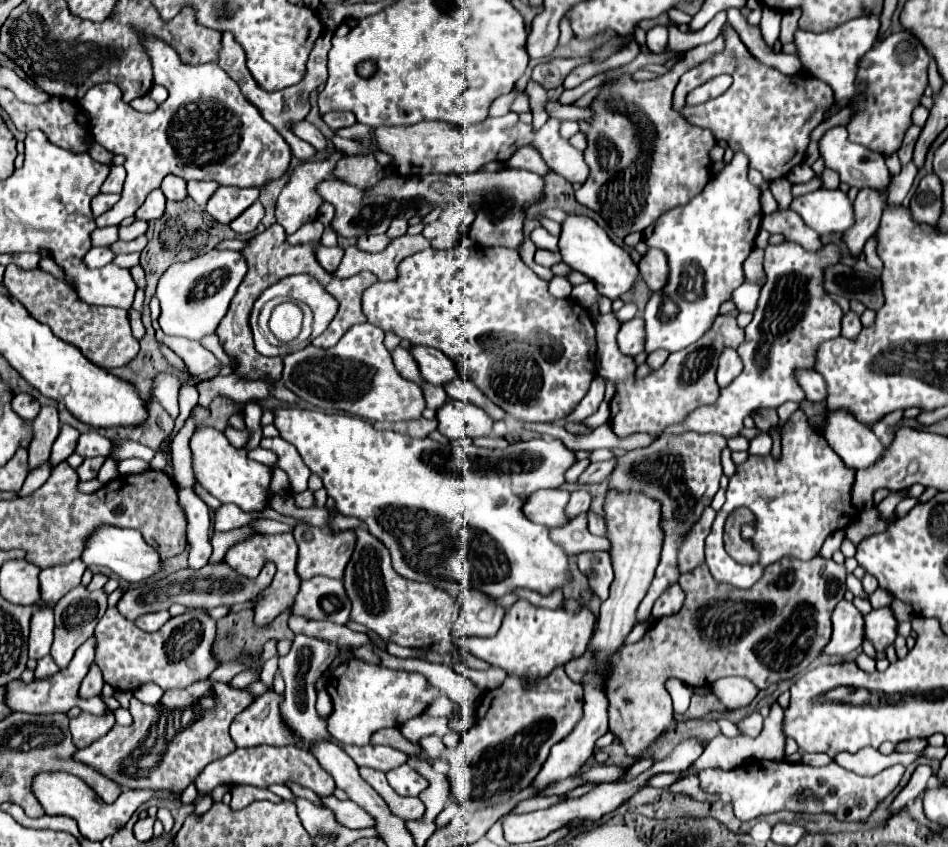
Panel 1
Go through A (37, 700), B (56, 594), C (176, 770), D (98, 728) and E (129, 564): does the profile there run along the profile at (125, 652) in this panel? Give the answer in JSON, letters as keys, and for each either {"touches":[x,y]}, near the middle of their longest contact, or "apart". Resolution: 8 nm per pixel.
{"A":{"touches":[94,648]},"B":"apart","C":{"touches":[187,685]},"D":"apart","E":"apart"}

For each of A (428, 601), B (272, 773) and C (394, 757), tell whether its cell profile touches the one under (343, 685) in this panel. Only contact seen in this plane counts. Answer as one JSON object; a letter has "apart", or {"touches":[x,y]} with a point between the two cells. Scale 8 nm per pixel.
{"A":"apart","B":"apart","C":{"touches":[348,743]}}

